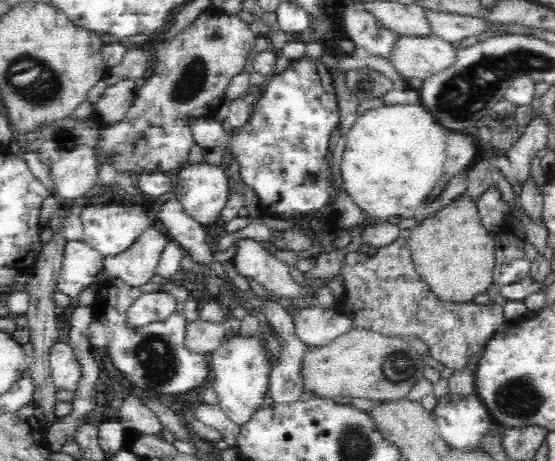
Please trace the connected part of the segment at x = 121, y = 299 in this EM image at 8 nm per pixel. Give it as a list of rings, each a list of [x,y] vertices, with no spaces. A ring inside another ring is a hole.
[[[104,279],[100,283],[92,305],[92,315],[100,321],[108,335],[106,356],[110,357],[114,369],[122,373],[122,377],[132,388],[140,388],[146,393],[157,393],[158,397],[170,395],[178,398],[206,385],[212,371],[211,363],[207,363],[209,357],[205,353],[193,353],[185,346],[188,321],[184,317],[184,304],[188,297],[189,293],[184,286],[175,285],[173,279],[165,280],[162,284],[148,282],[142,287],[130,287],[119,279]],[[158,292],[169,293],[176,299],[177,308],[172,317],[168,316],[164,321],[144,325],[140,329],[128,329],[125,321],[130,305],[144,293]]]

